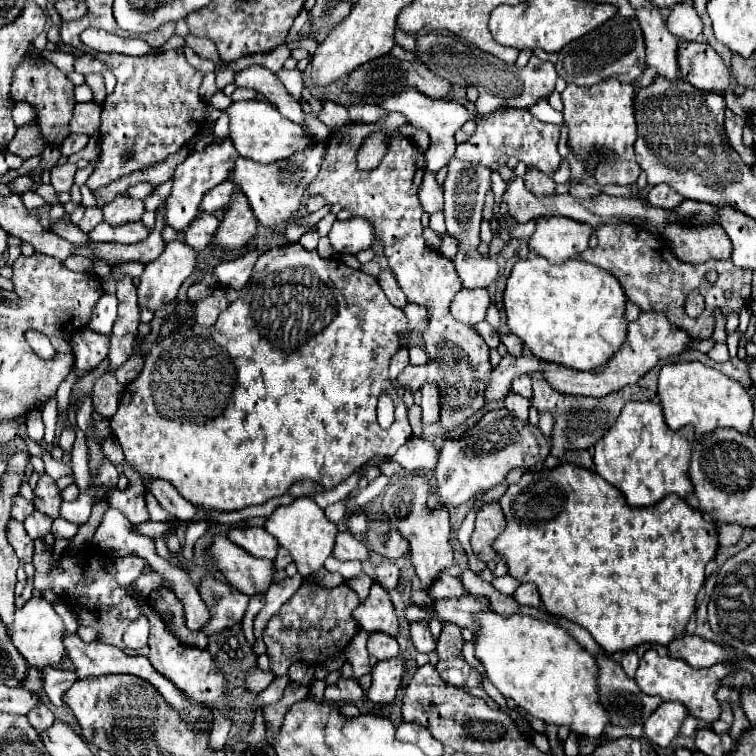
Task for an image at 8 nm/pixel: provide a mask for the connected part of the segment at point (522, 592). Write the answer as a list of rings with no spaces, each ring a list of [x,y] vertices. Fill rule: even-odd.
[[[520,584],[518,590],[514,592],[514,600],[522,606],[534,606],[534,608],[538,608],[542,604],[536,584]]]

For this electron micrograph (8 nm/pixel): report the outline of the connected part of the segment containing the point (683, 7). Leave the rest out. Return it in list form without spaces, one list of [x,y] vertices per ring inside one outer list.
[[[690,2],[676,4],[666,24],[678,40],[696,40],[702,34],[702,20]]]

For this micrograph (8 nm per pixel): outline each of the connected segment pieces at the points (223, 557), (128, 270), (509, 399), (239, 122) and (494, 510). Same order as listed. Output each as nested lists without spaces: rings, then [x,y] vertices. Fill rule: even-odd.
[[[216,534],[208,548],[214,566],[240,592],[264,594],[272,584],[274,566],[266,558],[252,558],[246,550],[230,542],[224,534]]]
[[[128,262],[128,264],[122,264],[120,268],[114,268],[114,272],[122,272],[122,274],[130,274],[132,278],[138,278],[144,272],[144,264]]]
[[[508,394],[506,396],[506,408],[508,408],[508,412],[512,412],[516,418],[520,418],[520,420],[528,420],[528,408],[530,408],[530,402],[526,400],[526,398],[522,398],[522,396],[514,396],[514,394]]]
[[[264,100],[232,102],[232,106],[226,110],[218,110],[212,106],[206,108],[208,120],[218,120],[220,114],[228,114],[230,118],[230,140],[238,150],[238,154],[262,164],[290,158],[292,154],[304,150],[304,146],[312,144],[308,142],[308,138],[304,138],[304,130],[300,130],[300,126],[296,126],[294,122],[288,122],[288,118],[284,118],[272,104]]]
[[[498,500],[486,502],[476,514],[476,530],[472,534],[472,550],[482,562],[496,560],[498,554],[492,548],[492,542],[504,532],[506,518]]]

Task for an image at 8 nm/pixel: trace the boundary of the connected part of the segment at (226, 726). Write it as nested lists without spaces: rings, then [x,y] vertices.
[[[214,709],[214,722],[210,733],[209,748],[214,750],[222,749],[226,744],[226,738],[229,737],[232,721],[222,715],[217,709]]]

